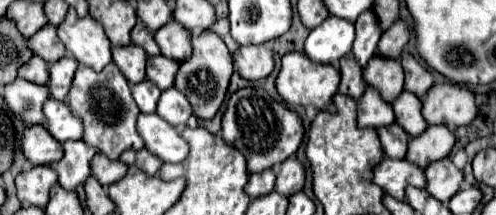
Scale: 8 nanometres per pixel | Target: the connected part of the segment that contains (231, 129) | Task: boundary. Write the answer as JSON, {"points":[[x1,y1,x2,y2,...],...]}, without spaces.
{"points":[[242,88,232,94,222,116,222,138,242,152,248,170,254,174,290,158,304,138,304,128,296,112,276,102,262,88]]}

